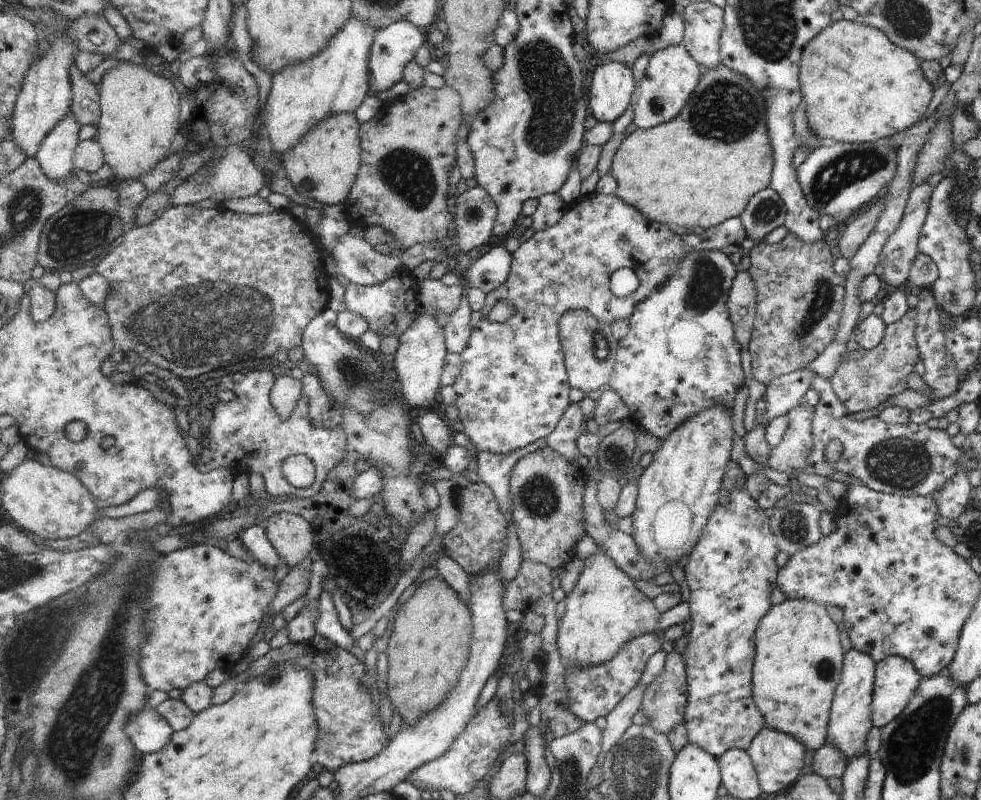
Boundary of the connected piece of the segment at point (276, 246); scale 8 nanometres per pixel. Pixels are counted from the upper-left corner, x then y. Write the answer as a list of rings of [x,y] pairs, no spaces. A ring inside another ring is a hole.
[[[175,205],[152,224],[129,228],[122,241],[95,266],[96,272],[103,274],[104,278],[108,278],[108,282],[112,284],[111,297],[101,308],[110,314],[117,350],[123,350],[125,354],[132,350],[138,352],[144,360],[138,365],[148,364],[151,367],[149,371],[158,377],[159,382],[161,379],[165,386],[184,384],[184,388],[192,390],[193,399],[200,400],[200,412],[208,412],[206,400],[210,396],[215,398],[220,396],[218,392],[222,390],[224,378],[230,376],[233,371],[266,368],[266,358],[274,358],[280,350],[294,350],[294,348],[303,346],[308,325],[311,325],[312,321],[319,317],[325,309],[328,309],[328,304],[330,304],[331,275],[327,270],[324,244],[319,235],[307,223],[297,219],[290,210],[275,210],[268,214],[252,215],[238,213],[220,206],[206,209],[197,205]],[[162,370],[170,372],[174,378],[164,380]]]

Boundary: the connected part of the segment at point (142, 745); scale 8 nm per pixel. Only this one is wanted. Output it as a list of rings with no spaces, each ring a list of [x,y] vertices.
[[[151,707],[140,710],[136,718],[130,718],[127,731],[143,755],[166,750],[176,733],[171,722],[157,708]]]

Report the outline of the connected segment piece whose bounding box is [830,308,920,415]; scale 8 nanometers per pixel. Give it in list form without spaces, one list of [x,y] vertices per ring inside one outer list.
[[[915,308],[908,309],[899,321],[886,326],[882,342],[876,348],[846,350],[840,358],[840,366],[836,366],[830,378],[831,388],[851,415],[883,406],[890,397],[908,388],[908,376],[914,374],[914,366],[920,360],[915,338],[916,314]]]

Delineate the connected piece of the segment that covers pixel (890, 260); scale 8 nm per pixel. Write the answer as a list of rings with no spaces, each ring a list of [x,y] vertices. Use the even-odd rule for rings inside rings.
[[[927,181],[926,183],[911,189],[904,209],[904,214],[902,215],[902,222],[900,222],[900,226],[896,229],[896,232],[888,238],[888,242],[884,244],[884,250],[882,250],[882,254],[880,255],[879,264],[884,268],[880,277],[884,282],[884,288],[887,295],[892,289],[897,289],[903,285],[909,277],[910,270],[912,270],[912,262],[914,262],[914,258],[916,258],[919,253],[919,234],[922,225],[926,222],[933,188],[934,187],[930,182]]]

